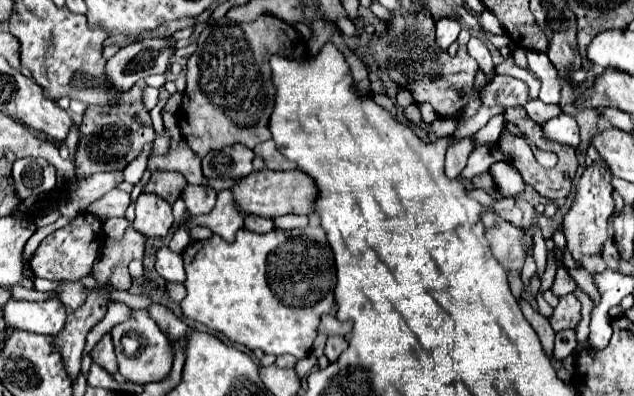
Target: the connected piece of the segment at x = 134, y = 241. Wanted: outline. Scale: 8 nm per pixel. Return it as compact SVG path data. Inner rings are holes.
M132 227L126 229L120 243L106 239L102 245L102 251L98 255L98 261L94 263L94 271L92 271L92 275L100 283L100 287L96 287L96 289L106 289L106 291L130 289L132 277L128 273L128 263L132 259L142 259L146 241L148 239Z

